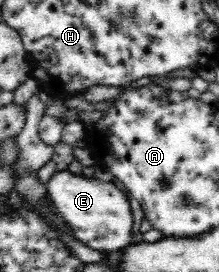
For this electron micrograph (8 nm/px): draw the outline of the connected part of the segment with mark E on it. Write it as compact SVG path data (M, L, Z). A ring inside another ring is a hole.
M69 171L55 173L45 185L52 198L54 210L67 223L75 236L89 248L115 252L132 244L135 223L126 191L115 181L106 182Z

